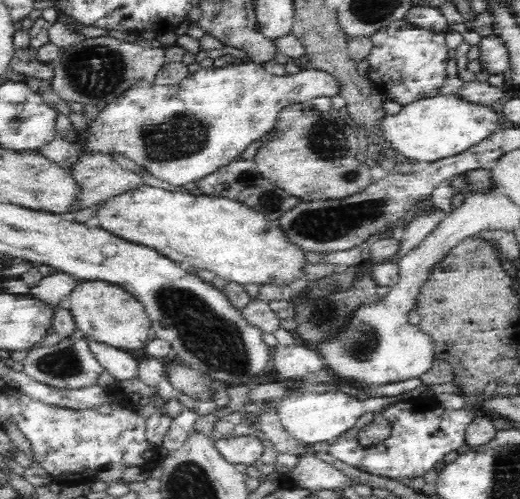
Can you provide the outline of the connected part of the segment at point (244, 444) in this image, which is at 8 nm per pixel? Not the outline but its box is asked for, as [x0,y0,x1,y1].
[215,435,264,465]

